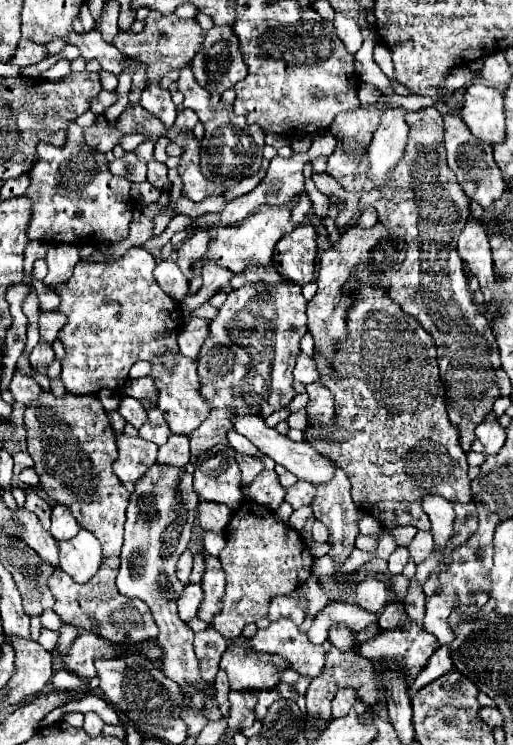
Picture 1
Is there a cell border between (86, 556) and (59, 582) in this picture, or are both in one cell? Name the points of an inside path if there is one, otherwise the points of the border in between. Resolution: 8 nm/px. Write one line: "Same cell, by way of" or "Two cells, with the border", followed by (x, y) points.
Two cells, with the border (58, 567), (71, 576), (75, 582), (82, 584), (89, 581), (90, 577), (95, 576), (104, 558)

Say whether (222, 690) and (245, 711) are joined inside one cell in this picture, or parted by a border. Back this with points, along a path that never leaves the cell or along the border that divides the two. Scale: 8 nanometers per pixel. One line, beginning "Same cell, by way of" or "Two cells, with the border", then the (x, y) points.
Two cells, with the border (226, 719), (228, 719), (230, 712), (229, 692), (231, 690)

